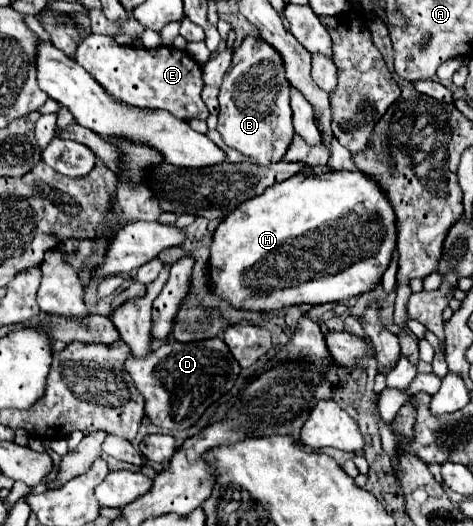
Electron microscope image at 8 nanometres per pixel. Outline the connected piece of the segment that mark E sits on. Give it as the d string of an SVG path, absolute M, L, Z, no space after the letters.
M87 34L77 48L75 60L115 98L141 108L163 108L179 120L209 116L201 100L203 78L199 64L185 52L175 48L131 48L123 46L111 36Z

